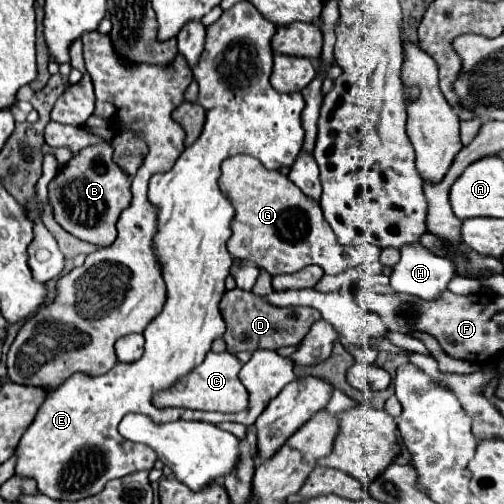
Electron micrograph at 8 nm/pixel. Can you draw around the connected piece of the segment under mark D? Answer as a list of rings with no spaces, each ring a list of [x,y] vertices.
[[[242,289],[226,291],[220,301],[220,311],[226,321],[224,341],[228,345],[228,351],[234,355],[238,351],[256,351],[256,349],[276,351],[286,345],[298,345],[304,339],[304,335],[310,331],[312,323],[320,319],[320,315],[316,315],[316,309],[274,307],[264,297],[258,297]]]

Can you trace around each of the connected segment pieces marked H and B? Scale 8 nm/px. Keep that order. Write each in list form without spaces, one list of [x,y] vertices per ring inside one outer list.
[[[420,243],[402,249],[400,261],[392,267],[390,287],[420,299],[436,299],[454,277],[452,263],[436,257]]]
[[[108,143],[84,147],[84,151],[58,169],[56,177],[48,183],[48,199],[54,219],[70,235],[96,247],[108,247],[116,239],[116,221],[120,213],[132,203],[130,183],[130,175],[114,163],[112,147]]]

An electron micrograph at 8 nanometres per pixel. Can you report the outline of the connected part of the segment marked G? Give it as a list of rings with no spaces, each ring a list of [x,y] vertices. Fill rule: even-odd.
[[[250,155],[228,157],[222,163],[218,185],[236,211],[232,219],[232,237],[228,239],[228,251],[234,259],[252,261],[270,275],[296,273],[308,265],[322,267],[326,275],[338,275],[350,267],[378,261],[378,247],[340,245],[334,231],[328,227],[320,205],[304,197],[286,175],[266,169]]]

